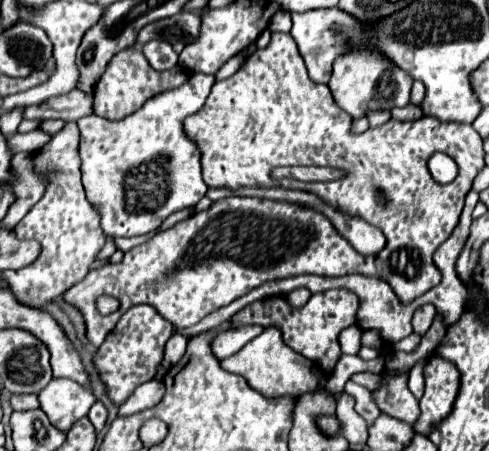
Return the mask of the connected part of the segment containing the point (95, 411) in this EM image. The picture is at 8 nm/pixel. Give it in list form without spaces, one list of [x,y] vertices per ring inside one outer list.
[[[96,402],[92,408],[90,408],[90,412],[88,412],[88,418],[90,418],[90,422],[94,424],[94,428],[96,428],[96,434],[104,428],[104,424],[106,424],[106,418],[108,418],[108,410],[106,410],[106,406],[102,404],[102,402]]]

